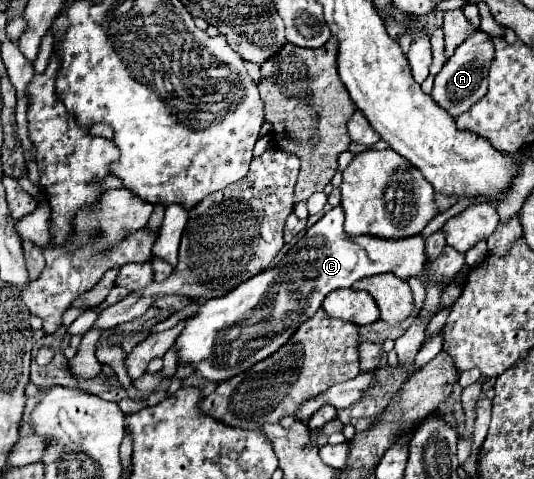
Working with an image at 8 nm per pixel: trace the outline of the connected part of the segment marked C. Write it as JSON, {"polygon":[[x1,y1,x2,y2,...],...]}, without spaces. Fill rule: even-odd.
{"polygon":[[342,206,332,208,296,242,294,248,300,250,288,254,288,270,268,268,230,294,200,304,174,342,178,364,190,364,200,378,220,384,282,348,298,326,318,312,332,290,350,288,360,278,386,272,408,280,418,276,428,262,426,240,420,236,404,238,404,242,380,242,380,238,368,236,350,238,342,226]]}

